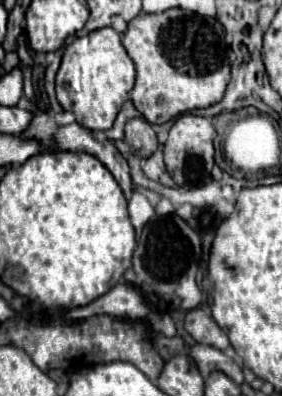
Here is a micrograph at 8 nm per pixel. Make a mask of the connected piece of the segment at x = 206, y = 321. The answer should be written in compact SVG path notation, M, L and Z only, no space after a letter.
M201 308L189 310L185 316L185 328L199 344L213 346L217 350L225 350L229 346L227 334L217 326L217 322Z

